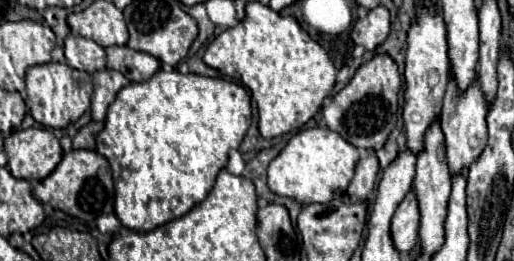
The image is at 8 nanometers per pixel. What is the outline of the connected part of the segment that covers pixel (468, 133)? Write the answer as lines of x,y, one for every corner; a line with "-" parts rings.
451,70
447,92
443,98
443,108
441,108
441,130
445,134
447,162
449,162
451,174
457,174
457,170
461,170
461,166
465,166
465,170
467,170
469,162
473,162
473,158
477,158
477,154
481,154
481,150
485,148
485,142
487,142
485,116
487,116
487,102
483,98
479,78
475,78
467,90
461,90
457,86
455,74

